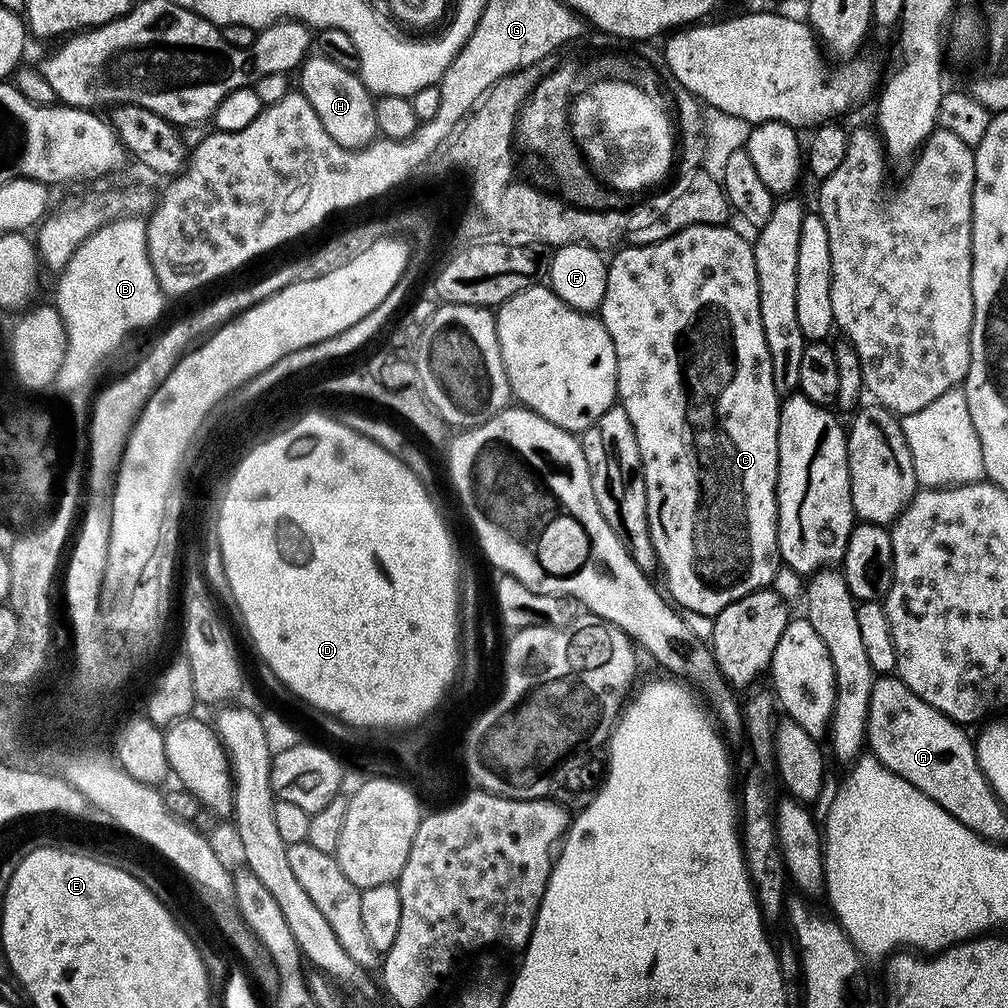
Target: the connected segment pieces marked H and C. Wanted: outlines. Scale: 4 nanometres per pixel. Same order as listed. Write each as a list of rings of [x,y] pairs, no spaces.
[[[312,54],[300,65],[299,76],[299,91],[303,92],[310,106],[318,110],[318,118],[322,126],[326,126],[326,134],[330,134],[338,146],[364,148],[377,139],[380,127],[376,117],[376,100],[357,73],[342,70],[342,66],[330,62],[330,58]]]
[[[695,224],[657,244],[624,246],[616,253],[613,260],[607,261],[606,294],[600,303],[598,315],[610,334],[610,342],[614,342],[618,402],[626,414],[630,414],[630,422],[634,422],[634,434],[638,438],[640,465],[646,482],[646,514],[650,538],[656,551],[656,563],[659,571],[664,571],[663,587],[673,605],[679,606],[685,613],[697,612],[700,616],[714,618],[726,606],[730,606],[730,602],[738,602],[738,598],[754,590],[769,587],[782,567],[776,533],[776,483],[780,465],[778,426],[782,400],[774,390],[774,374],[770,374],[770,350],[766,350],[766,334],[762,334],[762,314],[758,310],[758,274],[754,270],[752,244],[744,241],[732,226]]]

